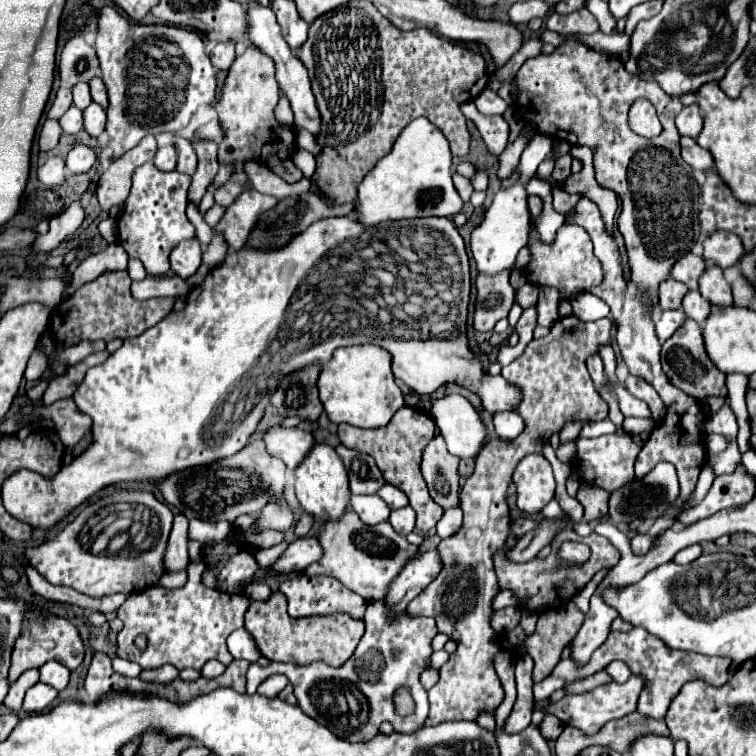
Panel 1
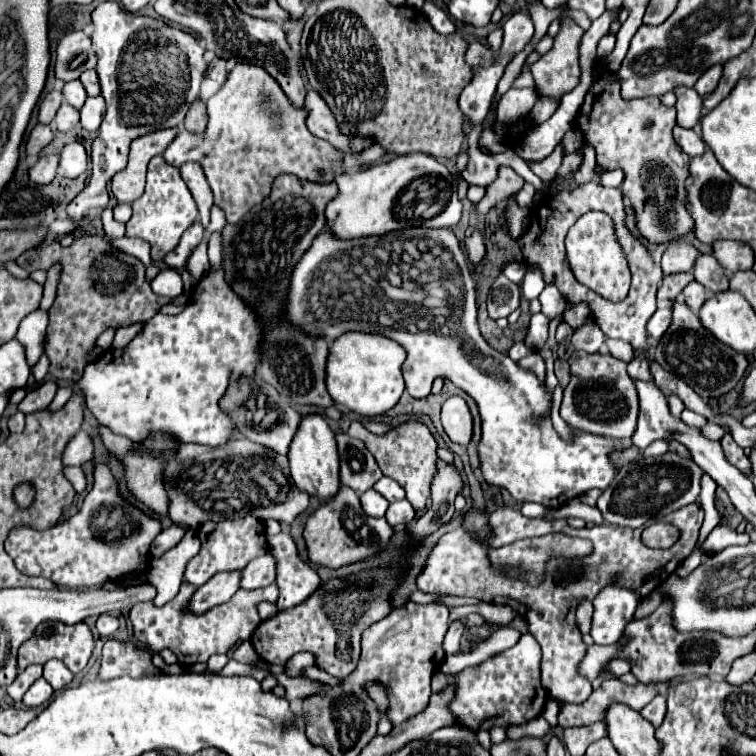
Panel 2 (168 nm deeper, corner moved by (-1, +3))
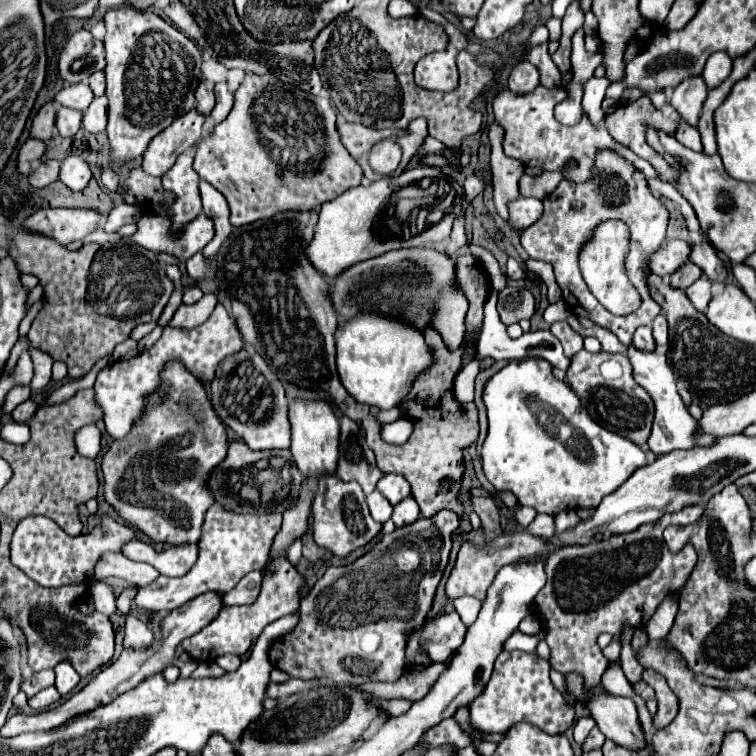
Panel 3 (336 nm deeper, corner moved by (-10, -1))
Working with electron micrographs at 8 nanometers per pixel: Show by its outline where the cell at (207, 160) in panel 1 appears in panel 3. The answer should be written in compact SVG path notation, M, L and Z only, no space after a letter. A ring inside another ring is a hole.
M200 78L194 96L196 96L196 108L198 108L198 112L204 114L204 116L208 116L210 110L214 108L214 82L210 82L206 78Z

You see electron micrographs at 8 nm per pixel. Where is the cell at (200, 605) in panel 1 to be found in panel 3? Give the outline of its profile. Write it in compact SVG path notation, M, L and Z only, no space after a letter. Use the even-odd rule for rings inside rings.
M288 558L280 560L280 564L276 568L278 568L276 576L272 576L272 580L264 580L264 588L262 588L262 592L254 604L224 608L220 612L220 616L216 616L206 628L202 628L198 634L194 634L182 642L184 650L196 662L214 662L218 656L228 654L228 652L244 656L248 652L248 648L256 642L260 632L266 628L266 624L272 624L274 620L282 618L282 616L298 612L300 590L304 588L304 578L296 572L296 568L292 568Z

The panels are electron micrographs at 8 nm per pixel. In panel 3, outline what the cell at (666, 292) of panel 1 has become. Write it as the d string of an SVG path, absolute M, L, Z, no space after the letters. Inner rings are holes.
M688 260L684 266L680 266L676 272L670 274L670 284L672 284L674 288L682 288L682 290L684 290L684 288L688 288L690 284L694 284L694 282L700 278L700 274L702 274L702 270Z

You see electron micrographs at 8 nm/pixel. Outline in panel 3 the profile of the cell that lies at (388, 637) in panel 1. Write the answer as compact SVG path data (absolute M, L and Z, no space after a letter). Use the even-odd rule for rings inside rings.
M456 612L442 614L434 624L426 622L420 632L412 634L406 658L410 660L418 650L426 650L434 662L444 662L464 642L464 632L466 626Z

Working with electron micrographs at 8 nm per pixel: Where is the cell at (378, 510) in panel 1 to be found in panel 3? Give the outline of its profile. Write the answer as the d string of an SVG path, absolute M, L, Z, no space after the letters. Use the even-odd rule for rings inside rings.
M374 490L372 494L368 494L366 500L368 500L368 506L370 506L372 518L376 518L380 524L386 522L392 516L392 504L384 496L380 496L380 492Z

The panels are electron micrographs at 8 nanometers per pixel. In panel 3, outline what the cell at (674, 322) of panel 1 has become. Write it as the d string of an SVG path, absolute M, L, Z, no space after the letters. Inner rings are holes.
M658 314L654 318L652 328L654 328L654 340L656 340L658 350L664 350L668 346L668 324L666 324L666 316Z

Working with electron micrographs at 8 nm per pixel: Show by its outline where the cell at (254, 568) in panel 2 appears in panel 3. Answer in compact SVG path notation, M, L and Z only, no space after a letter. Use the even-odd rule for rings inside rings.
M250 572L236 584L230 592L222 596L222 606L242 606L242 604L252 604L256 596L260 594L260 584L262 584L262 574L260 572Z

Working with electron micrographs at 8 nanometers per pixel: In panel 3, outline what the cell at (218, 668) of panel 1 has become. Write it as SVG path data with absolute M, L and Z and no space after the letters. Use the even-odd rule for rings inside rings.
M222 654L222 656L216 660L216 664L218 664L220 668L224 668L226 672L236 670L236 668L240 666L240 662L242 662L242 658L236 656L236 654Z

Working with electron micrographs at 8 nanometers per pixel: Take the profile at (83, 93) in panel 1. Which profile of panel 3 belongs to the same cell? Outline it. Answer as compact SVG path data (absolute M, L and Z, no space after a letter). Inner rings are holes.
M80 82L80 84L72 84L72 86L64 88L64 90L60 90L54 100L60 106L74 108L74 110L80 110L82 112L94 100L94 94L92 94L92 90L90 90L88 84Z

